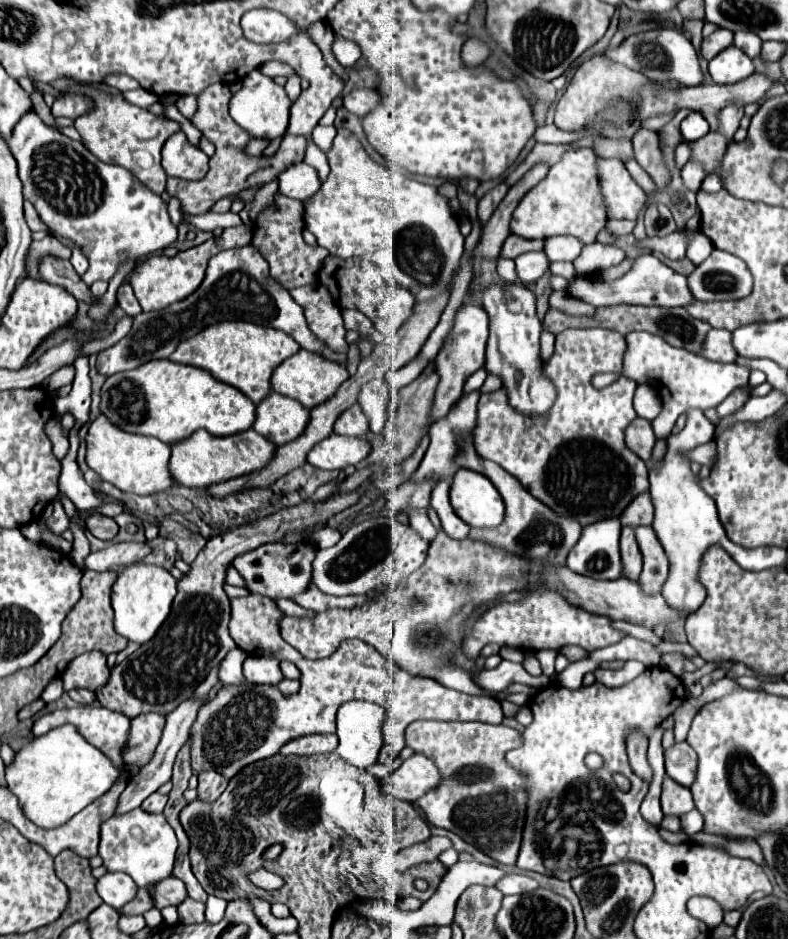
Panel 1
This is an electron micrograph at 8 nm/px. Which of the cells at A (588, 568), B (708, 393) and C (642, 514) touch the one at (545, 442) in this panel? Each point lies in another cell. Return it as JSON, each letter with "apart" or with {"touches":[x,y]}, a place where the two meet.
{"A":{"touches":[600,520]},"B":{"touches":[624,352]},"C":{"touches":[631,501]}}

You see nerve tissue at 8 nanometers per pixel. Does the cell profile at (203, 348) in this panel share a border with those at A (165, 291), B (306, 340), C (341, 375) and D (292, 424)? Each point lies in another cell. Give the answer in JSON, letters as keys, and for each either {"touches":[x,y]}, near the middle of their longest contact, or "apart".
{"A":"apart","B":{"touches":[239,320]},"C":{"touches":[278,365]},"D":{"touches":[264,398]}}

